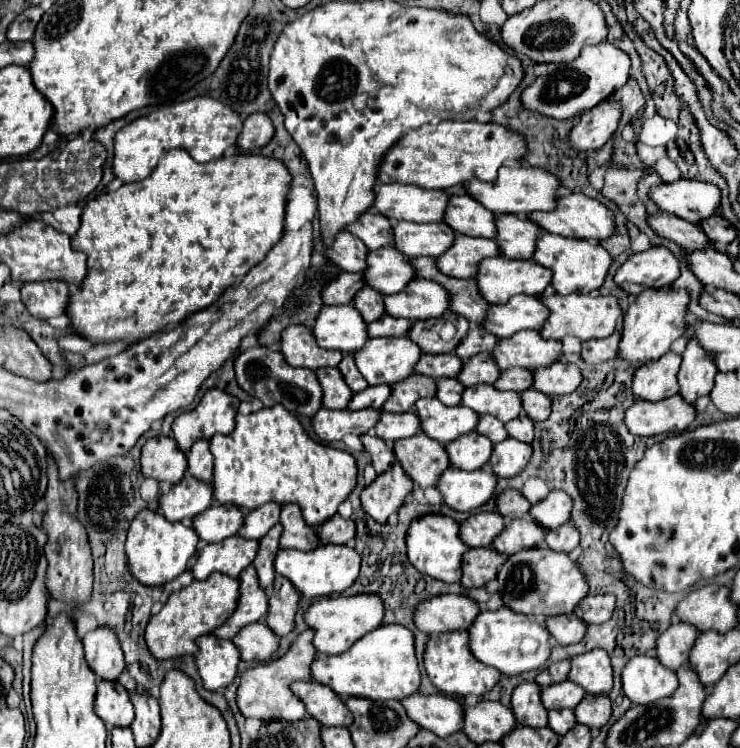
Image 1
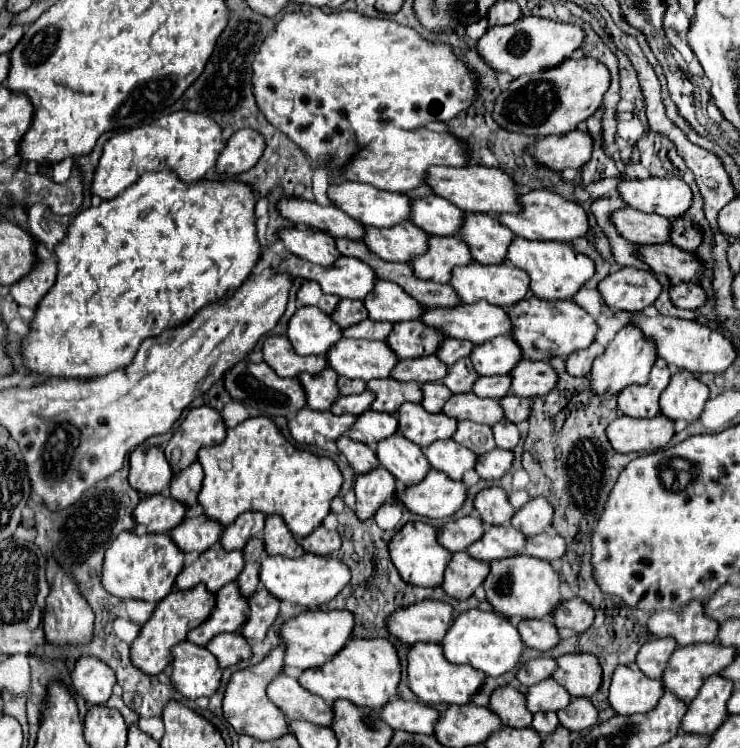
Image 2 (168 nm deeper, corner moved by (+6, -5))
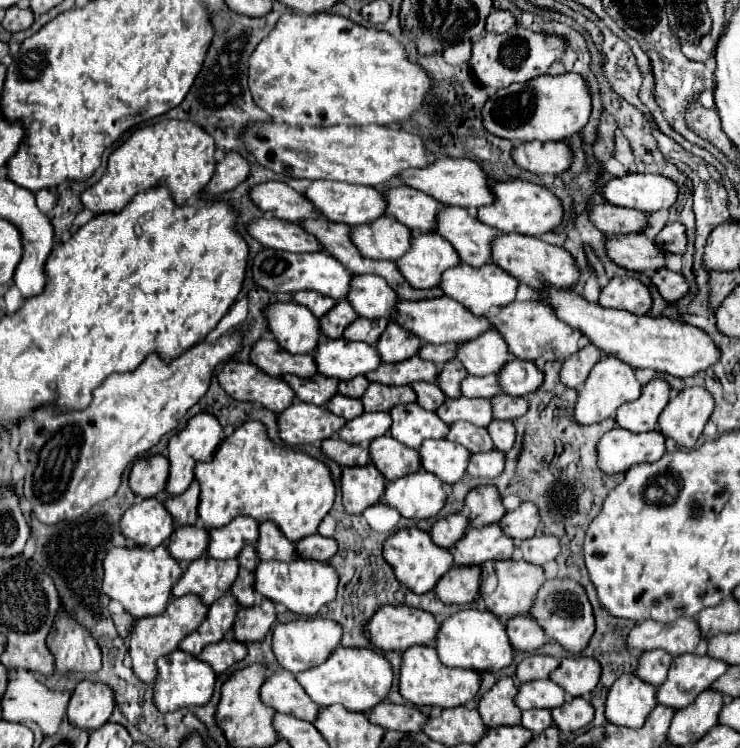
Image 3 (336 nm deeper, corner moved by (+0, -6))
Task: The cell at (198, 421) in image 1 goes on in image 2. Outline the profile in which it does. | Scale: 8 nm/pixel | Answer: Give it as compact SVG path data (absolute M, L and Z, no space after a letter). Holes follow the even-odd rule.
M202 405L190 409L178 431L168 441L164 453L174 473L186 469L196 461L196 453L204 445L218 445L224 441L226 427L220 417L210 405Z

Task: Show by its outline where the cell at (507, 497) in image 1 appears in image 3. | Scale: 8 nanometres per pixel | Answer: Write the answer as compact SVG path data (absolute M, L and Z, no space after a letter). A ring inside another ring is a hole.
M476 486L466 496L466 506L470 508L470 526L482 528L496 524L506 514L500 492L496 486Z

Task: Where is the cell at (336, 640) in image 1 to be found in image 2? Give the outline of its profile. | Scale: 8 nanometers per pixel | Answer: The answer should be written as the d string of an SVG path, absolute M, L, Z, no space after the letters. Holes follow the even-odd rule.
M304 611L294 619L288 619L280 629L278 637L286 647L284 655L284 667L318 667L336 655L348 639L352 639L352 627L354 627L354 615L348 611Z

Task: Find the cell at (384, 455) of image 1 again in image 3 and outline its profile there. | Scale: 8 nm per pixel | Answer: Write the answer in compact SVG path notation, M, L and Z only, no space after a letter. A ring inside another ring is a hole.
M330 438L322 442L322 452L344 466L366 466L370 464L370 450L364 446L348 444L340 438Z

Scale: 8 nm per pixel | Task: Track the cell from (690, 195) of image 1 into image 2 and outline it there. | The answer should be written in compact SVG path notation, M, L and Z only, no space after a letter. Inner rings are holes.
M676 177L622 181L618 185L618 193L628 207L634 207L642 213L658 213L670 221L682 217L692 203L690 187Z

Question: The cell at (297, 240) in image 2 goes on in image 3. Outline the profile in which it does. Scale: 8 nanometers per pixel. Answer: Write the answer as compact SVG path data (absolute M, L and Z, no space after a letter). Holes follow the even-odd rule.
M258 218L250 222L248 232L264 246L286 252L322 252L322 242L306 232L300 224L290 224L278 218Z

